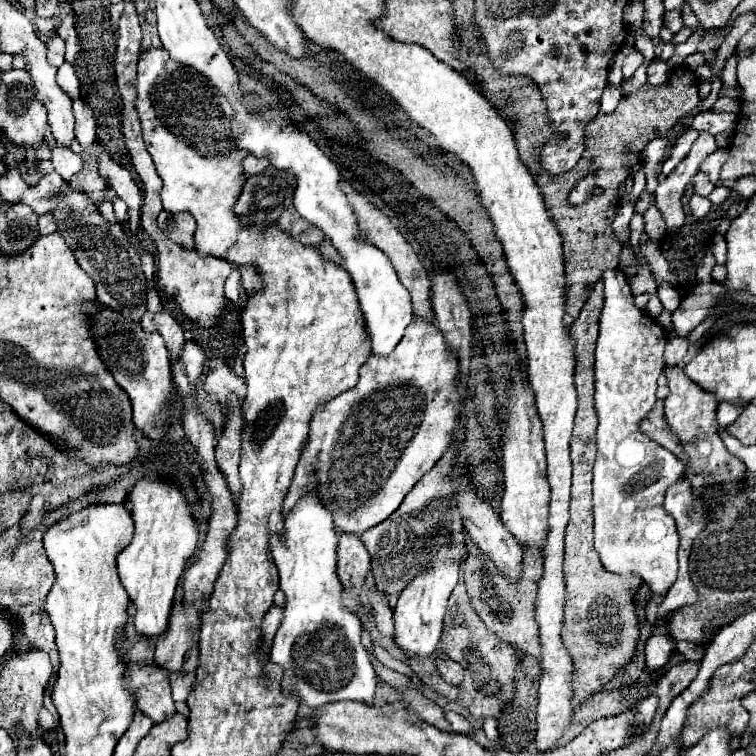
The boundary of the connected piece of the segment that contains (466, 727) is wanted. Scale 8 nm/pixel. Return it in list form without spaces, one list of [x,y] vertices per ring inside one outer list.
[[[446,712],[446,718],[452,724],[452,732],[458,732],[458,734],[468,734],[470,732],[470,722],[464,716],[460,716],[456,712]]]

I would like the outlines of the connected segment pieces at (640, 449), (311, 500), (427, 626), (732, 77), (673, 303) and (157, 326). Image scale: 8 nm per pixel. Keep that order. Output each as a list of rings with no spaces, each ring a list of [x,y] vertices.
[[[606,270],[602,274],[602,280],[604,280],[604,308],[602,308],[602,316],[600,316],[600,336],[598,336],[598,344],[596,344],[596,366],[594,366],[594,372],[596,372],[596,394],[594,394],[594,400],[596,400],[596,412],[598,412],[598,432],[596,432],[596,442],[598,442],[598,454],[596,454],[596,462],[594,462],[594,546],[596,546],[596,552],[600,554],[600,560],[602,560],[602,566],[608,570],[608,572],[614,572],[614,574],[636,574],[640,576],[652,592],[656,594],[666,594],[672,584],[676,582],[676,574],[678,574],[678,530],[676,530],[676,524],[674,520],[670,518],[670,514],[664,510],[662,502],[664,502],[664,492],[668,490],[670,484],[678,482],[682,472],[684,472],[684,464],[666,448],[662,448],[660,444],[656,444],[654,440],[650,440],[646,434],[640,432],[640,422],[646,418],[646,414],[652,410],[654,402],[656,402],[656,378],[662,374],[662,370],[666,368],[664,364],[664,346],[668,342],[668,332],[656,324],[644,310],[638,310],[634,306],[634,296],[632,296],[632,290],[630,290],[630,282],[628,278],[622,274],[622,270]]]
[[[308,486],[304,496],[298,500],[294,510],[284,520],[284,540],[280,534],[270,536],[270,548],[274,562],[280,572],[280,590],[284,592],[284,616],[272,642],[270,660],[284,666],[284,694],[300,696],[300,704],[320,708],[328,704],[328,698],[350,698],[366,704],[374,702],[376,672],[370,664],[368,652],[360,644],[362,622],[360,618],[342,604],[342,584],[336,574],[336,546],[338,534],[334,532],[332,514],[324,508],[316,494],[316,486]]]
[[[458,534],[452,536],[448,546],[442,546],[438,550],[438,556],[434,558],[432,566],[428,570],[420,572],[410,582],[410,586],[400,594],[398,604],[394,608],[394,642],[410,658],[420,658],[420,660],[430,658],[440,642],[446,604],[458,582],[460,560],[468,552],[468,548],[466,548],[468,540],[456,540],[456,536]]]
[[[734,52],[728,60],[726,60],[726,64],[724,64],[724,70],[722,70],[722,82],[726,84],[726,86],[736,86],[736,62],[738,62],[738,52]]]
[[[668,284],[658,286],[658,298],[660,298],[664,310],[668,310],[668,312],[674,312],[680,306],[680,296],[678,296],[676,288],[672,288]]]
[[[166,310],[146,312],[142,316],[142,328],[148,330],[148,332],[158,332],[166,340],[166,346],[168,346],[172,358],[180,356],[180,350],[182,350],[182,346],[186,342],[184,340],[184,330],[174,320],[174,316],[170,316],[170,312],[166,312]]]

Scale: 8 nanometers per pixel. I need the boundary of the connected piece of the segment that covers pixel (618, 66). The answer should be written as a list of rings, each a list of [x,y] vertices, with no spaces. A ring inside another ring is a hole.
[[[618,51],[618,54],[614,56],[614,60],[612,60],[612,66],[610,66],[608,71],[608,84],[610,86],[616,86],[616,84],[621,84],[623,60],[623,52]]]

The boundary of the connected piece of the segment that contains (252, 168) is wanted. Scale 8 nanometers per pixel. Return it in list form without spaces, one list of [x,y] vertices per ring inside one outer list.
[[[248,154],[246,160],[244,160],[244,172],[246,172],[246,176],[260,174],[266,166],[270,166],[268,158],[256,158],[254,154]]]

